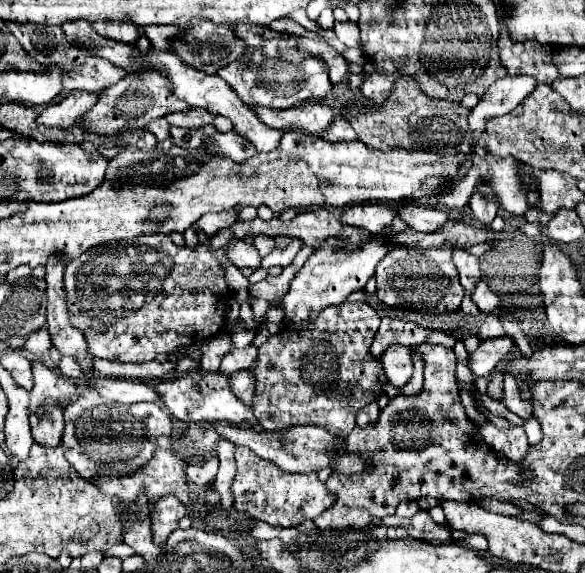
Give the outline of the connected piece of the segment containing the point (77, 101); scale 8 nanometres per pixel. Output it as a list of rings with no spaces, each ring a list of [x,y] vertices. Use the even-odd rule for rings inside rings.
[[[73,91],[61,103],[49,105],[47,109],[43,109],[37,115],[37,123],[47,125],[47,127],[67,129],[67,127],[75,125],[77,117],[79,117],[79,111],[87,111],[87,107],[91,107],[91,103],[95,103],[95,99],[97,99],[97,93]]]

